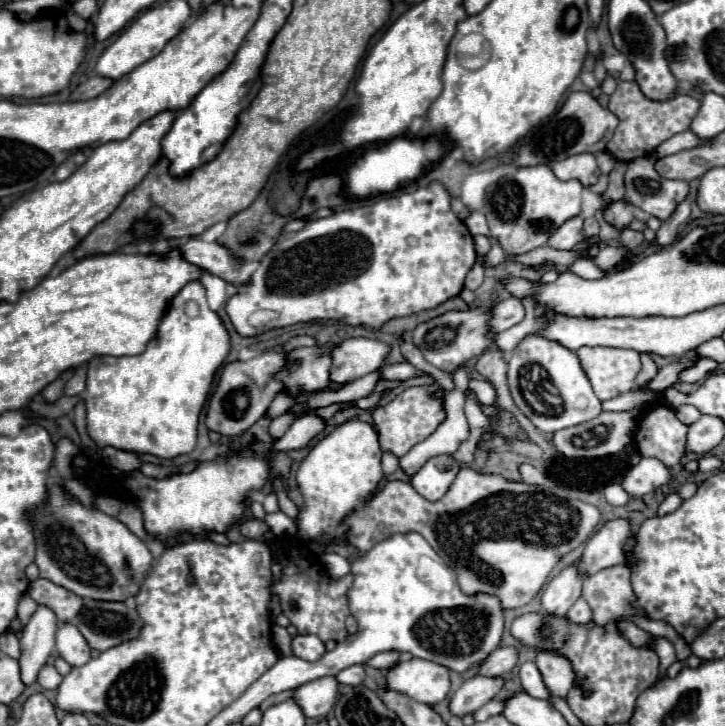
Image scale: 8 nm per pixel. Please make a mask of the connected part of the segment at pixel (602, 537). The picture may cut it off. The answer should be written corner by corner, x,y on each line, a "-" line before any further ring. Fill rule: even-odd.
625,519
607,521
603,529
585,543
585,551
577,565
581,579
595,575
601,569
621,565
625,561
625,553
621,553
621,545
629,541
629,533
631,533
629,521

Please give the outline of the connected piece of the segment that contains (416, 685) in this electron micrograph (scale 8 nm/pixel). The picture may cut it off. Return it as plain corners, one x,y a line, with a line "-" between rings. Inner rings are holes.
411,659
389,669
387,685
393,691
405,693
415,701
433,707
447,697
451,681
449,669
443,665
425,659

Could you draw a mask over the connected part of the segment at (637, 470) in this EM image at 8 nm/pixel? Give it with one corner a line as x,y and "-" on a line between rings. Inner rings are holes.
645,457
625,473
621,485
631,497
643,497
659,489
661,485
669,483
669,479
671,479
669,469
661,461

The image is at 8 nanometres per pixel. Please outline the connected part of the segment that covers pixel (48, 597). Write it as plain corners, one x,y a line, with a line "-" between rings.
37,579
29,585
29,589
35,589
35,601
41,605
49,605
57,619
63,623
69,623
81,609
83,599
75,593
69,593
67,589
61,589
59,585
53,585
51,581

